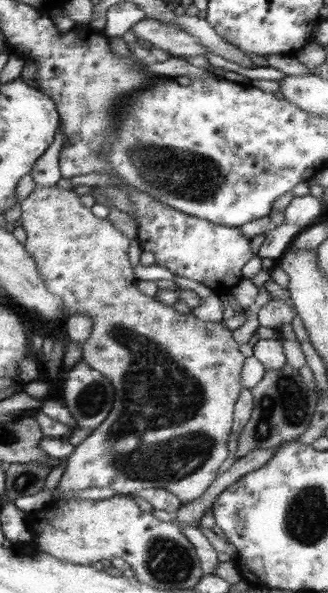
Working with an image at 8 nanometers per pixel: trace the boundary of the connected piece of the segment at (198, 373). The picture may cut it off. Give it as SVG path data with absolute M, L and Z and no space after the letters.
M55 185L54 187L36 186L33 192L21 203L22 229L26 233L26 238L22 243L28 252L35 258L41 277L44 278L45 285L54 294L62 298L66 315L87 315L92 322L93 328L90 339L82 347L82 360L92 366L94 370L105 374L113 386L116 387L116 400L114 401L113 411L106 417L106 420L92 430L92 433L82 441L67 459L65 472L62 474L56 490L67 492L68 490L88 489L91 487L111 487L118 495L132 495L143 489L166 489L170 493L178 496L182 504L196 501L210 487L210 484L217 479L217 473L228 455L228 437L232 427L232 413L236 413L234 405L241 398L242 381L241 372L246 357L238 351L236 341L232 339L232 333L224 329L224 322L202 321L190 311L181 313L174 305L166 307L158 303L152 296L144 295L136 287L136 279L132 273L132 265L128 259L128 245L130 239L124 233L116 231L114 225L108 218L96 219L92 215L90 208L84 207L78 201L76 191L64 191Z

